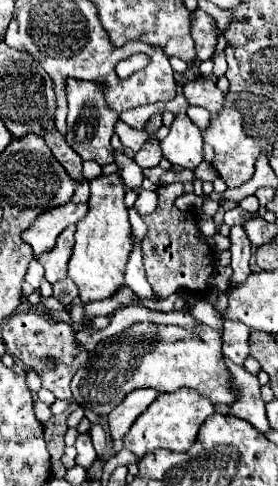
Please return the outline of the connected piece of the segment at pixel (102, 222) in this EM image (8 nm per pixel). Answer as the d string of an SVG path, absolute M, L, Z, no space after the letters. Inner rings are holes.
M118 174L100 176L90 180L88 214L76 224L76 244L70 258L70 278L80 290L82 304L106 300L124 288L124 270L130 254L130 222L128 208L124 206L126 186Z

